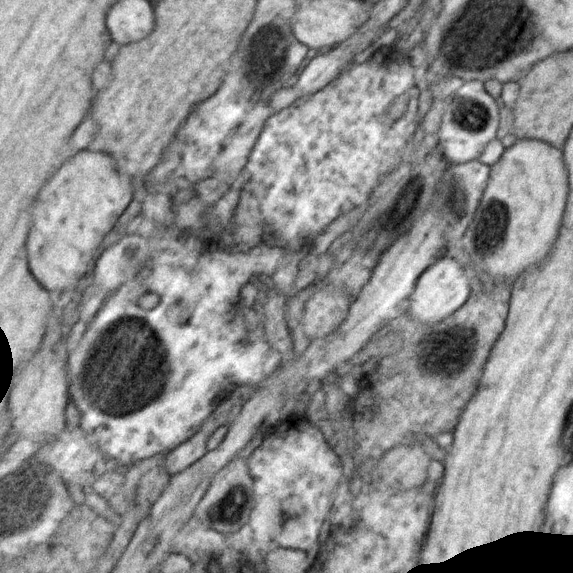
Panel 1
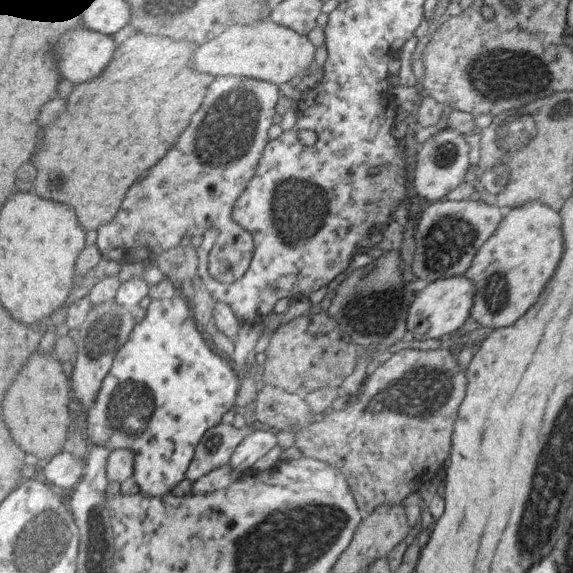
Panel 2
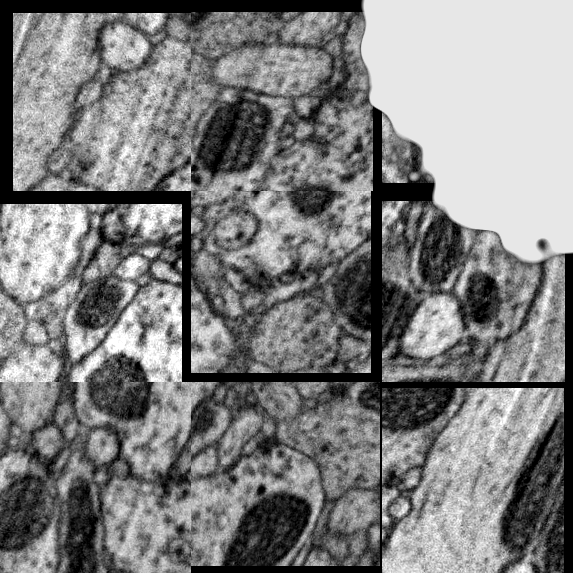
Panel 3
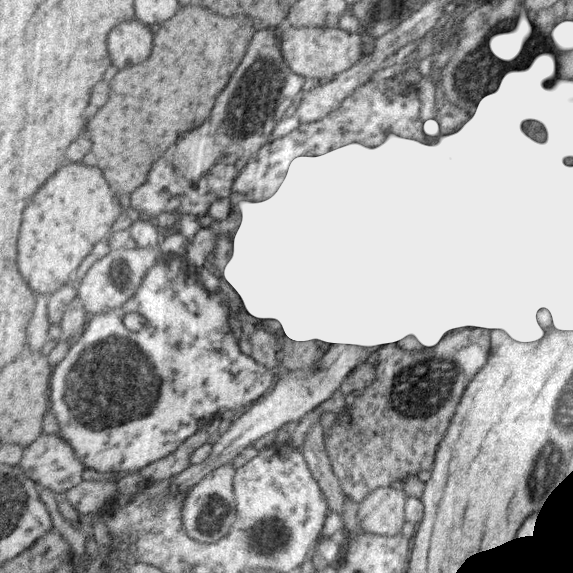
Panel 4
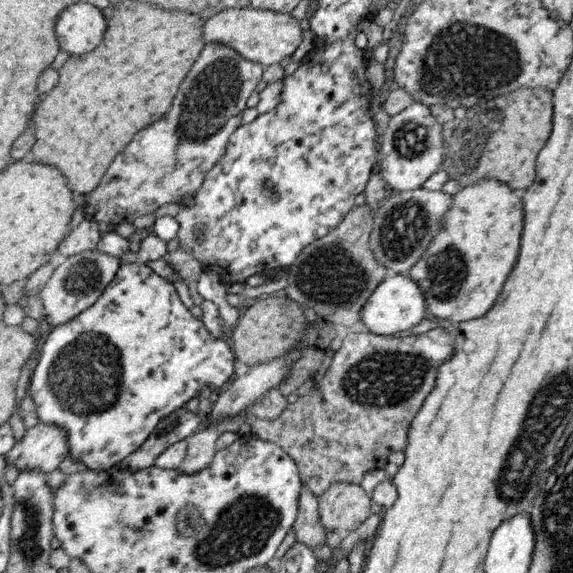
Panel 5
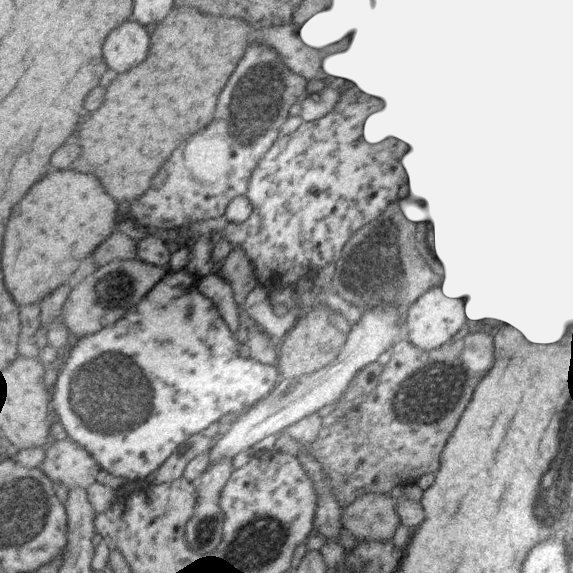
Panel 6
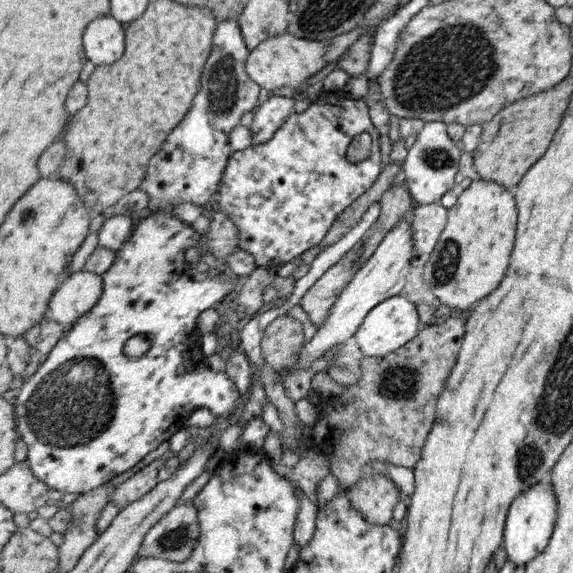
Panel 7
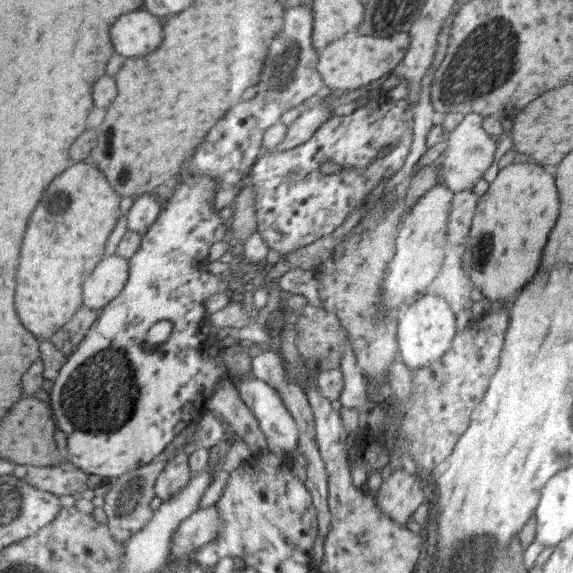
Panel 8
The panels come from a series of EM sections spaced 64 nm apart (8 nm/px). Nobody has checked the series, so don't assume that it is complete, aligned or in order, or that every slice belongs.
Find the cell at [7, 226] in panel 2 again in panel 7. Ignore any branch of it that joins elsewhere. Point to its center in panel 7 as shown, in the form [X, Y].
[33, 254]

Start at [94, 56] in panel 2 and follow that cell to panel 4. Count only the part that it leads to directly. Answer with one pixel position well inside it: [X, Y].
[132, 44]

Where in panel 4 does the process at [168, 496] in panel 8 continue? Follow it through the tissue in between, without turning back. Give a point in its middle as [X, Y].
[178, 462]

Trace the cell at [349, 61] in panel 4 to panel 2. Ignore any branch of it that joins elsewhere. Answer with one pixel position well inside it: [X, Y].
[269, 52]

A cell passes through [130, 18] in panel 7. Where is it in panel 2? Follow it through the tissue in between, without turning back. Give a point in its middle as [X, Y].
[109, 14]

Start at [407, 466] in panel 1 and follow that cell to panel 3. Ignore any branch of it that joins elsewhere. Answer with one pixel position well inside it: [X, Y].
[360, 508]

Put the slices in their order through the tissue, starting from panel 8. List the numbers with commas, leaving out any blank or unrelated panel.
8, 7, 1, 4, 6, 5, 3, 2

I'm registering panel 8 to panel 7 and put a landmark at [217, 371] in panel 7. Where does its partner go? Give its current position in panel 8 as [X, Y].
[240, 358]

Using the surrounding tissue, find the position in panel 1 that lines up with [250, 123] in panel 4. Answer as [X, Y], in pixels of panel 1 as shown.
[258, 92]

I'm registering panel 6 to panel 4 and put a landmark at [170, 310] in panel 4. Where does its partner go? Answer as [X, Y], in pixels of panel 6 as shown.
[169, 318]

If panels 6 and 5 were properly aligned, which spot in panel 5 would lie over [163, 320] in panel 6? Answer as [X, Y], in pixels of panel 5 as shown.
[130, 300]

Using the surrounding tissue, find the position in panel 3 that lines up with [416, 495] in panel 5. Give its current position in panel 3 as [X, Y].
[424, 513]

